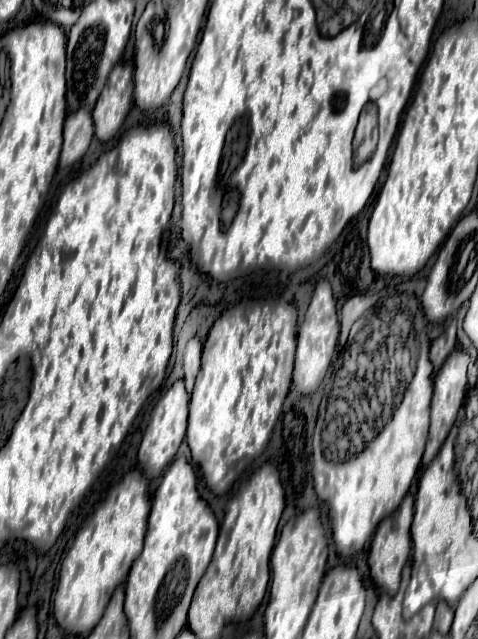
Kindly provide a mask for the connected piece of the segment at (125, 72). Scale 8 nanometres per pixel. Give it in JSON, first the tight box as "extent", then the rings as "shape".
{"extent":[92,64,134,142],"shape":[[[118,64],[112,70],[112,76],[108,78],[104,92],[100,94],[96,108],[92,110],[94,130],[100,142],[112,140],[118,134],[120,126],[124,124],[126,114],[130,112],[134,88],[132,74],[134,70],[130,64]]]}

